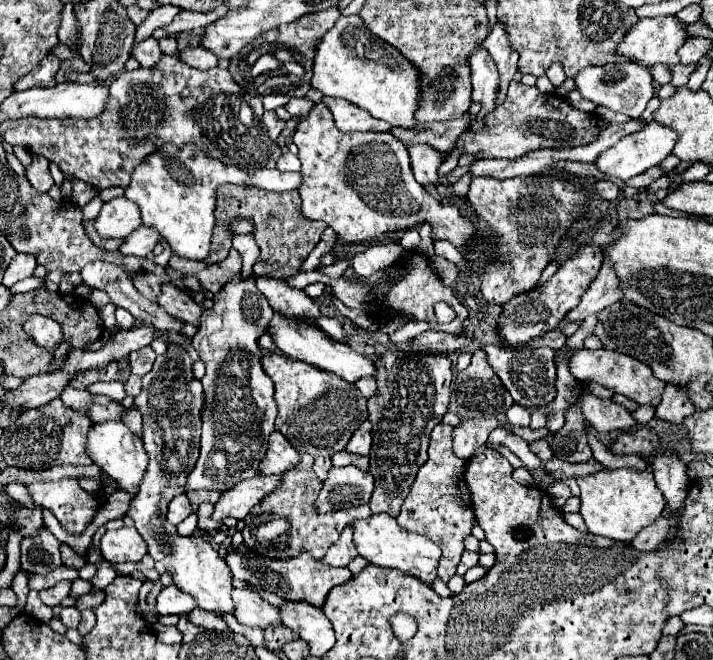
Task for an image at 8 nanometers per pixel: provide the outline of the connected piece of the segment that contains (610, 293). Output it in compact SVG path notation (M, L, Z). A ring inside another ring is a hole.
M603 262L599 276L593 280L593 284L589 286L587 294L583 294L581 304L575 306L569 314L567 314L567 322L579 322L589 314L597 314L601 312L605 306L611 306L613 302L617 302L621 298L621 290L617 288L617 276L613 274L609 262Z

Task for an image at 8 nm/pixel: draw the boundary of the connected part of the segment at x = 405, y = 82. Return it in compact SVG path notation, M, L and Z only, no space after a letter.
M341 16L337 26L317 46L311 86L325 96L345 98L391 126L415 130L415 112L421 106L419 70L397 48L371 34L359 16Z

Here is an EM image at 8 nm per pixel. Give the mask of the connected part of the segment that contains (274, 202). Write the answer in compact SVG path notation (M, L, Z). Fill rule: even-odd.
M225 184L221 190L217 190L217 226L213 230L213 254L205 260L205 264L215 264L224 260L232 248L232 234L229 224L235 218L249 218L253 222L253 234L257 238L257 244L261 248L259 260L253 266L253 272L257 278L287 278L299 272L303 260L309 256L309 252L317 246L323 230L327 228L325 222L309 222L301 214L301 200L299 192L269 192L255 186L237 186L237 184Z

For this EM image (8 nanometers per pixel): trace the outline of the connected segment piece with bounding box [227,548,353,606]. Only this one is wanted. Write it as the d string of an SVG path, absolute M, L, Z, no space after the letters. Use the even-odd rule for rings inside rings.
M243 548L241 550L227 550L227 564L233 572L233 578L261 586L263 590L273 592L273 594L287 598L287 600L307 600L313 606L321 606L331 588L335 588L339 584L347 584L349 578L353 578L353 574L347 568L325 566L323 562L315 560L307 552L301 552L293 558L277 560L277 558L263 558L255 552L247 552Z

